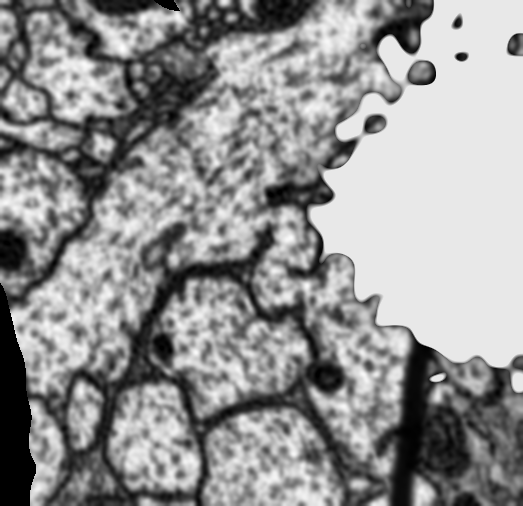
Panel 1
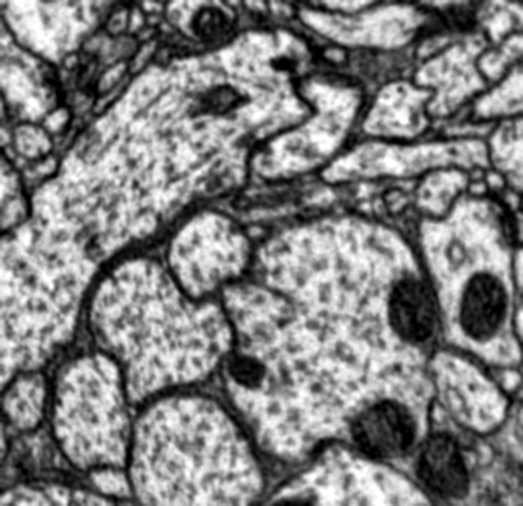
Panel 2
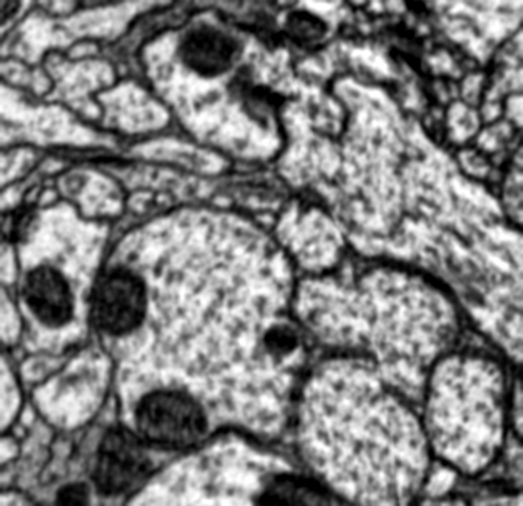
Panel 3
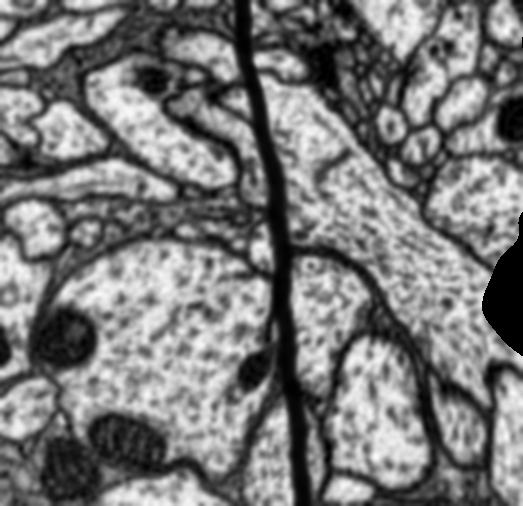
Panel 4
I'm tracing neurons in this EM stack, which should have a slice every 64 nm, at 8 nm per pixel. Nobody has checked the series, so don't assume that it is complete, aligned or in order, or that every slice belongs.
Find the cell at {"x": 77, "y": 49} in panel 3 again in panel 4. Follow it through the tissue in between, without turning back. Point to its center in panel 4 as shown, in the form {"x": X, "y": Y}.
{"x": 19, "y": 78}

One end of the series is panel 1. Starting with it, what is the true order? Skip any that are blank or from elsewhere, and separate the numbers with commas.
1, 2, 4, 3

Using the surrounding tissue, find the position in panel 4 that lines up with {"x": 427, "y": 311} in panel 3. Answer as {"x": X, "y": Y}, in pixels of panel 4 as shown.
{"x": 344, "y": 290}

